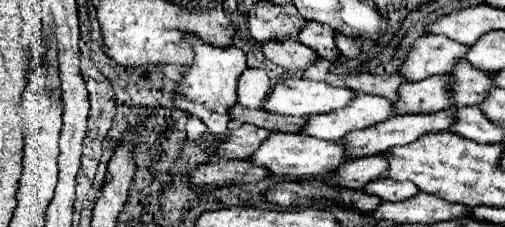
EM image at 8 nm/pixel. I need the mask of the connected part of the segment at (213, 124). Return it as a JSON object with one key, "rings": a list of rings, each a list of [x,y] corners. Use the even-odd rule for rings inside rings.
{"rings":[[[189,36],[189,42],[193,44],[193,50],[195,50],[195,64],[187,68],[183,80],[177,84],[175,104],[179,110],[191,116],[197,116],[209,128],[211,134],[221,138],[225,136],[225,132],[229,132],[229,122],[231,122],[229,108],[237,104],[237,82],[243,70],[247,70],[247,62],[245,62],[247,58],[243,50],[239,50],[237,46],[215,48],[191,36]]]}

